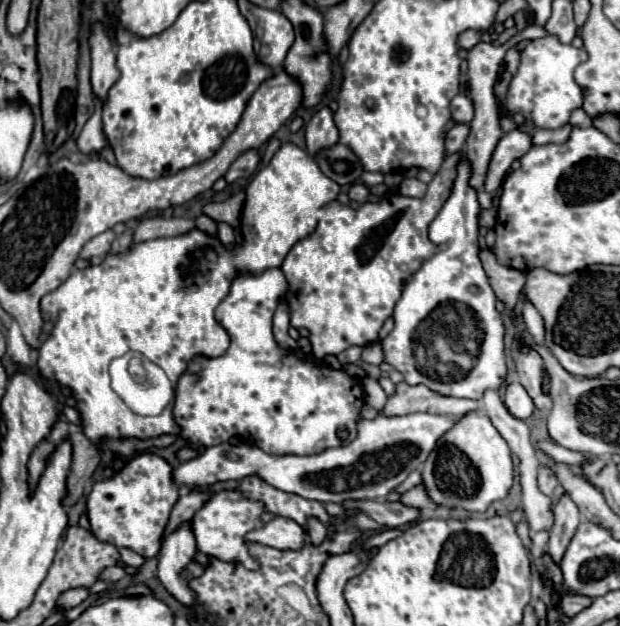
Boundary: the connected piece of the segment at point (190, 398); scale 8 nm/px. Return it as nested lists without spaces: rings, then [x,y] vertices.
[[[267,269],[257,277],[241,275],[231,283],[229,295],[215,309],[217,323],[231,339],[229,349],[221,357],[197,355],[177,383],[173,415],[181,427],[181,437],[189,445],[213,447],[231,437],[241,437],[245,443],[259,445],[269,455],[317,455],[331,447],[349,445],[355,439],[355,427],[365,403],[363,385],[345,371],[327,367],[323,361],[305,359],[295,351],[283,349],[273,337],[271,319],[285,291],[287,279],[281,269]]]

